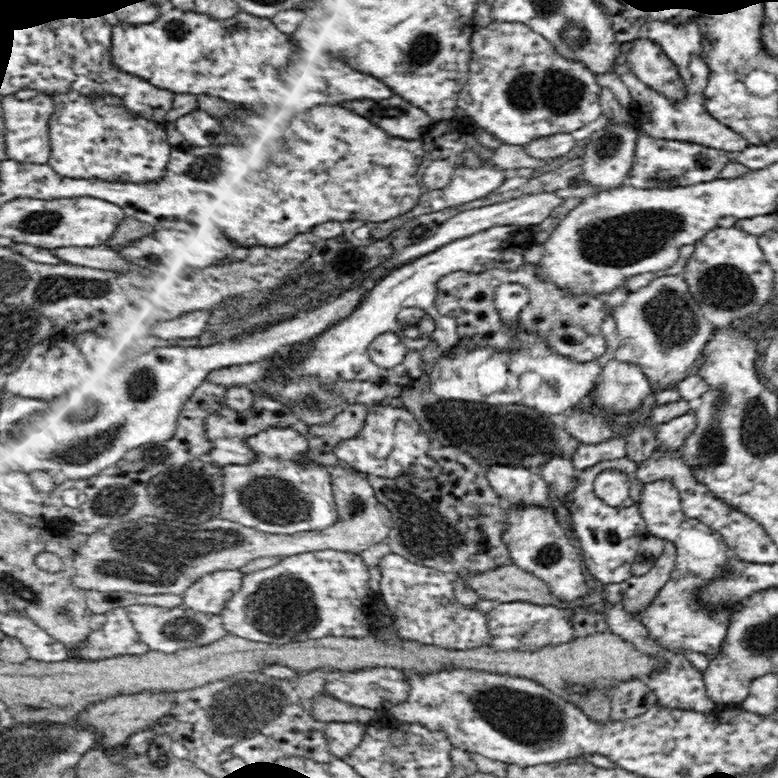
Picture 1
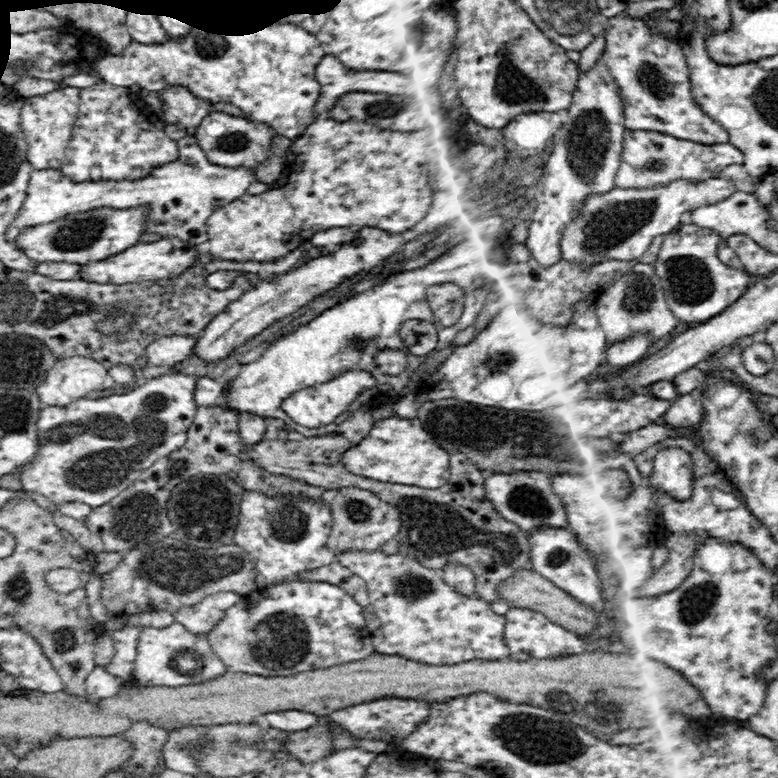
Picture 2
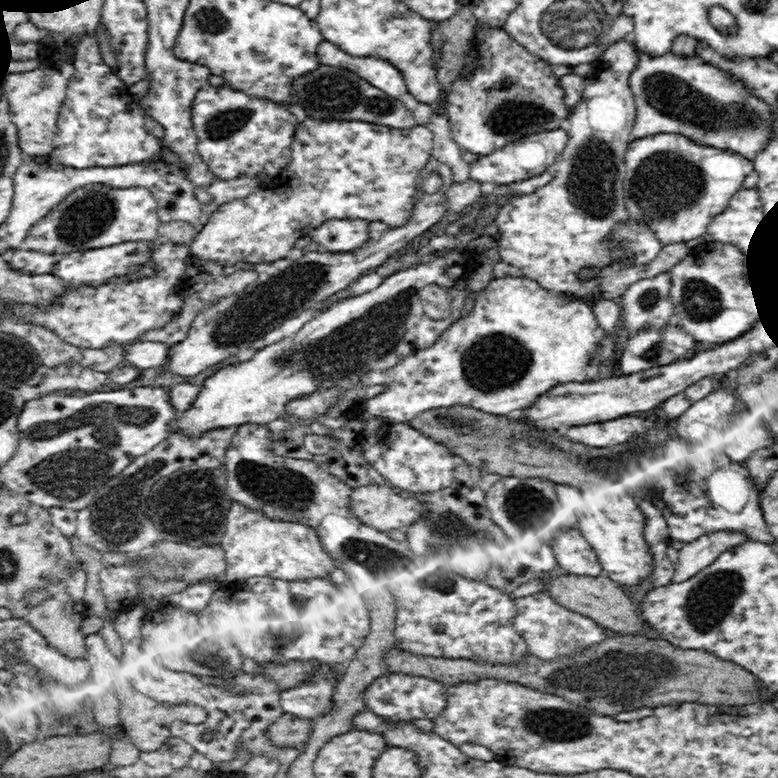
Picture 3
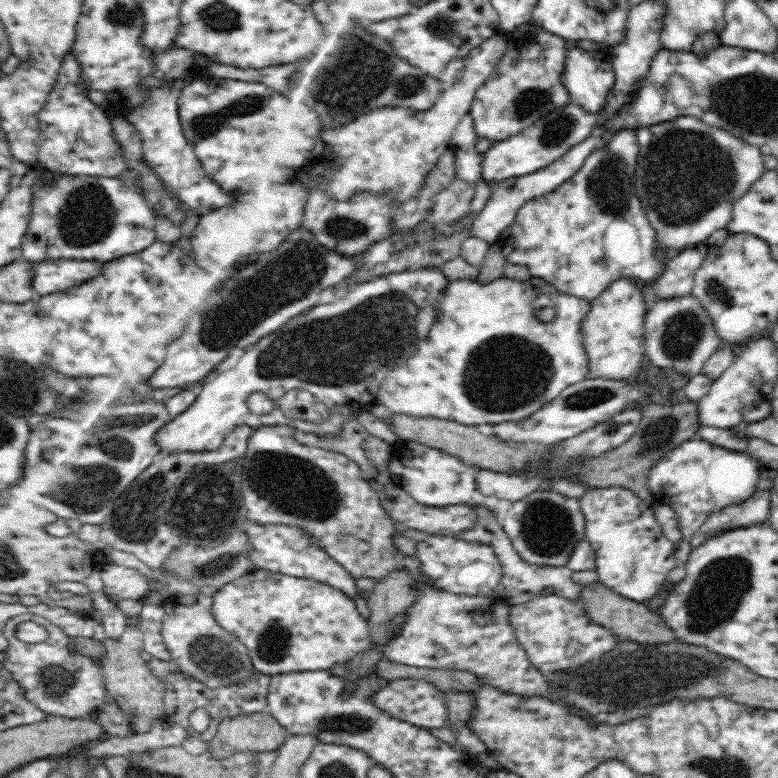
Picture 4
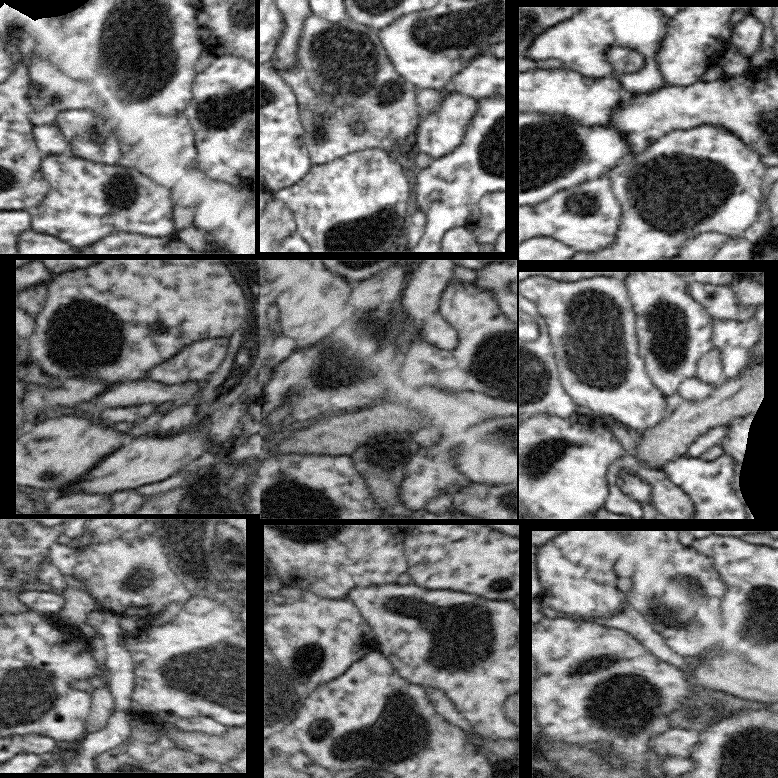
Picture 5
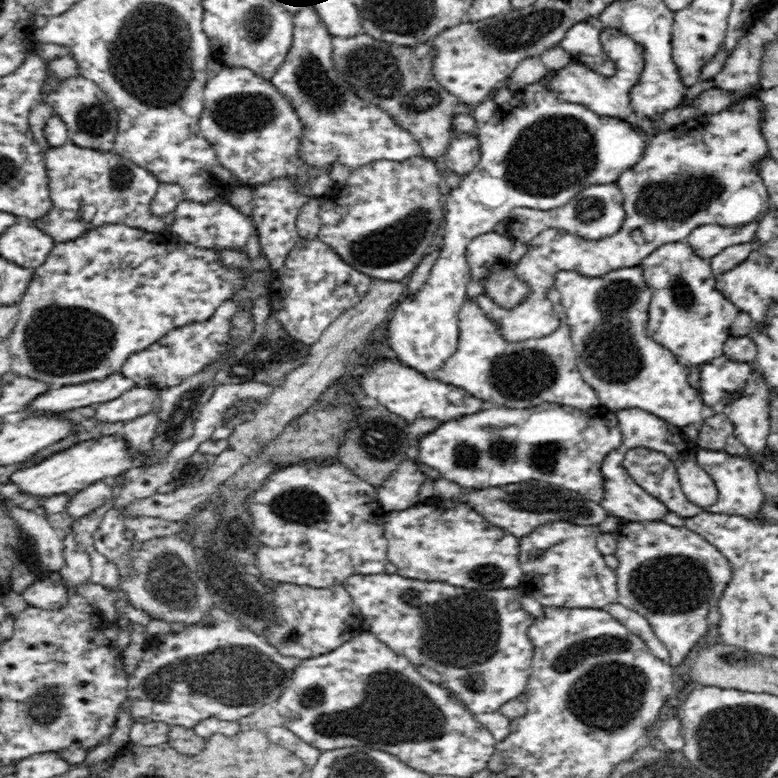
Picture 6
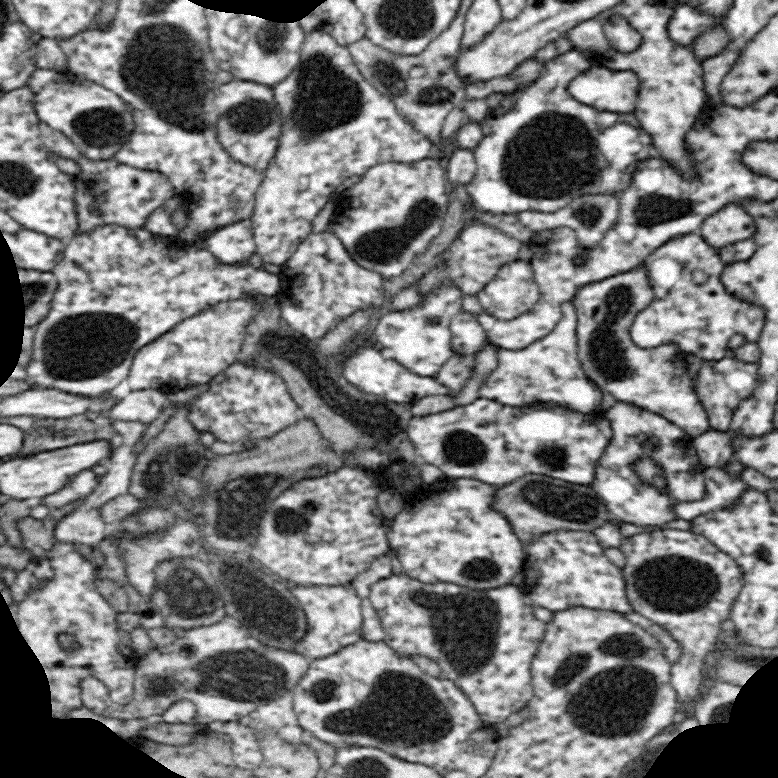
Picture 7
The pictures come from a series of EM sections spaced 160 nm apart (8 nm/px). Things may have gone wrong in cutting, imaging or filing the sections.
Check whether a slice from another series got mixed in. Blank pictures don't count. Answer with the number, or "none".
none

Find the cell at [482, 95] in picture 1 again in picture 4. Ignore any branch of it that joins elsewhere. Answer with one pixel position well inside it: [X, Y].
[530, 80]

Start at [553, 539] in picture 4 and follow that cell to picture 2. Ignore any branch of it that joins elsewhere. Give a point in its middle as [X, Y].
[527, 498]

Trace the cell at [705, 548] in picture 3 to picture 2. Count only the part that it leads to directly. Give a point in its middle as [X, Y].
[680, 567]

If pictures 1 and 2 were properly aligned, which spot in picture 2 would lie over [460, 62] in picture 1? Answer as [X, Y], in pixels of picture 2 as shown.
[451, 35]

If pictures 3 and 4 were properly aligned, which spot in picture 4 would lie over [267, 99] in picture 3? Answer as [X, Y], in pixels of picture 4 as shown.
[265, 94]

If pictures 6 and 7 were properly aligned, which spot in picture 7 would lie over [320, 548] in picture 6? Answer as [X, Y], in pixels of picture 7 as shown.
[325, 546]

